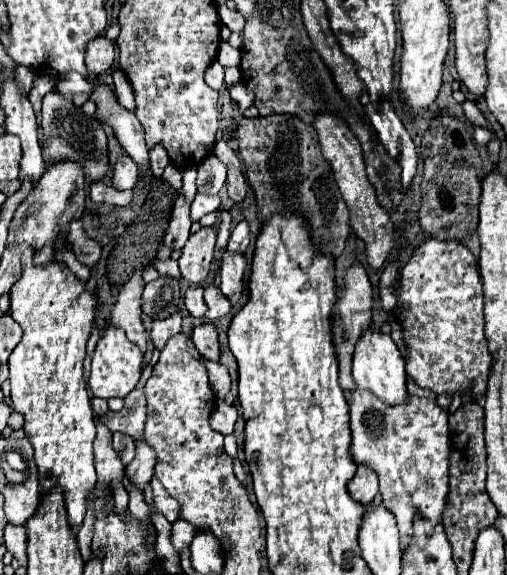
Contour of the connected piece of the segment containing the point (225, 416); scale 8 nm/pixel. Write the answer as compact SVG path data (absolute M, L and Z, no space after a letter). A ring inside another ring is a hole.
M219 400L217 406L215 406L215 410L213 410L213 414L211 414L211 426L213 426L213 430L221 432L223 436L227 436L227 434L233 432L235 420L237 420L237 408Z

